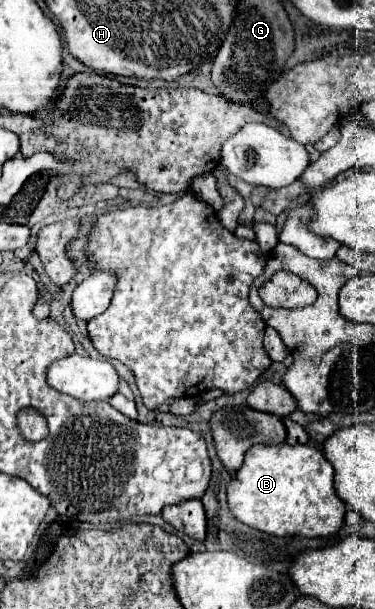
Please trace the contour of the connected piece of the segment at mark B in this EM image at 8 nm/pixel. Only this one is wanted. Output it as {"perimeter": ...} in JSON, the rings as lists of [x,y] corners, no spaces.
{"perimeter":[[[311,444],[251,446],[245,454],[243,466],[239,468],[239,472],[235,472],[235,476],[229,482],[227,502],[237,520],[271,536],[329,536],[341,528],[345,516],[345,504],[333,490],[333,466],[327,462],[323,452]]]}

